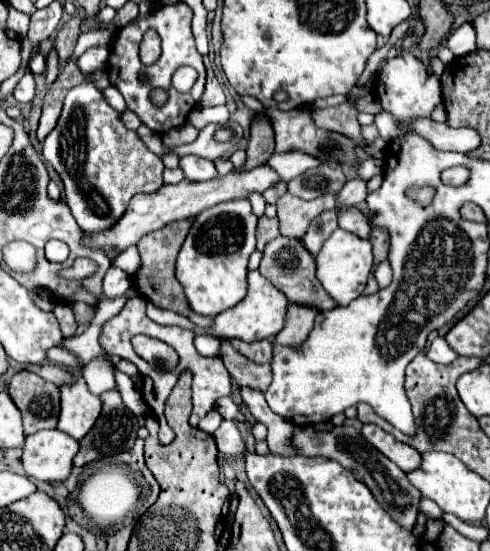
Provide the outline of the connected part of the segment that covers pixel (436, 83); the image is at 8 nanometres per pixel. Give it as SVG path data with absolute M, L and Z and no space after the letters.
M399 55L389 59L381 69L381 75L377 79L373 93L379 97L383 109L389 111L397 121L429 117L431 111L443 101L439 77L431 75L427 67L421 61L417 61L413 55Z

